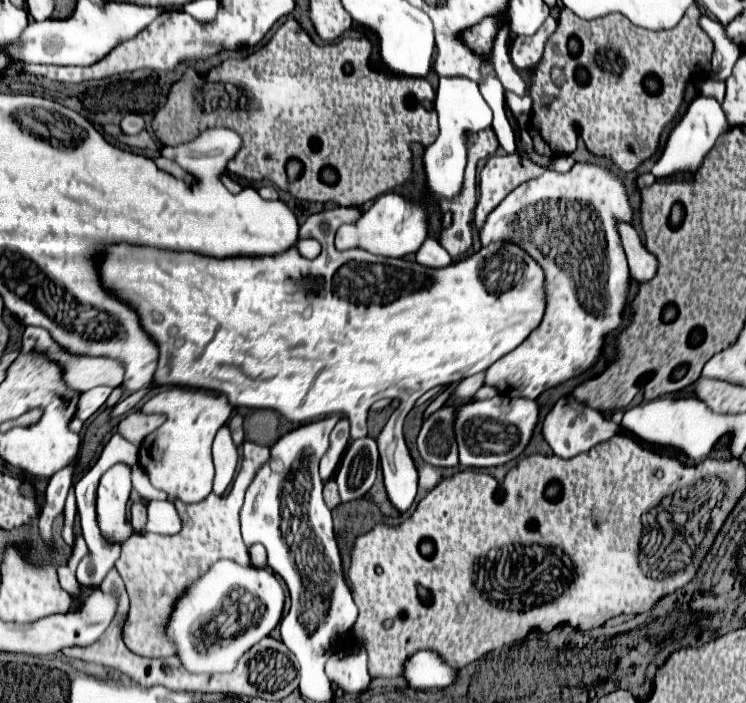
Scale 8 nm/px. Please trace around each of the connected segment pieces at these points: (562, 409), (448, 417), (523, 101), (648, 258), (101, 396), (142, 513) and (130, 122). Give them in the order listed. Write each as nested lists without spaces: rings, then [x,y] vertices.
[[[572,396],[560,398],[554,404],[554,408],[548,412],[548,416],[544,418],[544,424],[542,424],[544,440],[550,444],[554,454],[560,458],[574,458],[576,454],[590,450],[598,442],[612,438],[616,432],[618,432],[618,426],[612,420],[606,420],[598,410],[588,408],[586,404],[580,404]]]
[[[442,406],[422,426],[418,434],[418,450],[424,462],[432,466],[456,466],[458,450],[452,434],[454,406]]]
[[[506,92],[506,102],[508,102],[508,108],[512,110],[514,118],[518,118],[522,112],[530,112],[532,110],[532,98],[526,94],[524,98],[512,94],[512,92]]]
[[[622,224],[618,228],[622,230],[624,250],[626,250],[626,256],[628,256],[628,262],[630,262],[632,278],[638,284],[652,280],[652,276],[656,274],[656,268],[658,268],[658,258],[654,258],[654,254],[648,252],[648,248],[644,248],[638,232],[632,226]]]
[[[98,386],[98,388],[92,388],[92,390],[84,392],[84,394],[80,396],[76,416],[78,416],[80,420],[88,420],[88,418],[106,402],[106,398],[110,396],[110,392],[112,392],[112,388],[108,388],[108,386]]]
[[[138,502],[130,506],[130,522],[136,530],[140,530],[146,524],[146,504]]]
[[[126,114],[124,118],[122,118],[122,130],[126,132],[126,134],[140,134],[140,132],[144,132],[146,130],[146,122],[144,122],[144,118],[142,116],[138,116],[138,114]]]

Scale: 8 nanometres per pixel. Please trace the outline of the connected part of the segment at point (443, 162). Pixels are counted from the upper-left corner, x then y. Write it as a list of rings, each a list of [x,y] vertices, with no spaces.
[[[440,78],[440,106],[438,106],[438,120],[440,120],[440,136],[438,140],[426,148],[424,152],[424,168],[428,178],[428,192],[444,198],[454,198],[464,180],[464,166],[466,166],[466,136],[464,130],[478,132],[482,128],[488,128],[492,124],[492,110],[484,102],[478,84],[470,78]]]

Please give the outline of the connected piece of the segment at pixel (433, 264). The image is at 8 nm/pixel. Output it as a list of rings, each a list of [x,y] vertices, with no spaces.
[[[426,238],[420,250],[416,252],[416,262],[428,268],[442,268],[442,266],[448,266],[452,258],[434,238]]]

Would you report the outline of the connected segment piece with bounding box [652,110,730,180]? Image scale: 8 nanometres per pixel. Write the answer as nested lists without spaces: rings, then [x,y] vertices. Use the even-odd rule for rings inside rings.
[[[686,110],[684,118],[672,128],[670,138],[666,142],[666,148],[662,152],[662,156],[658,158],[658,162],[652,168],[652,174],[658,180],[670,178],[674,174],[696,174],[698,168],[702,166],[706,154],[714,148],[718,136],[722,132],[726,132],[728,122],[722,110]]]

